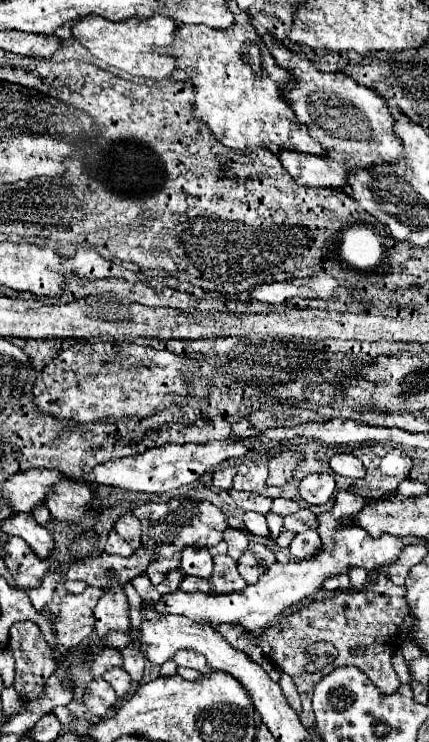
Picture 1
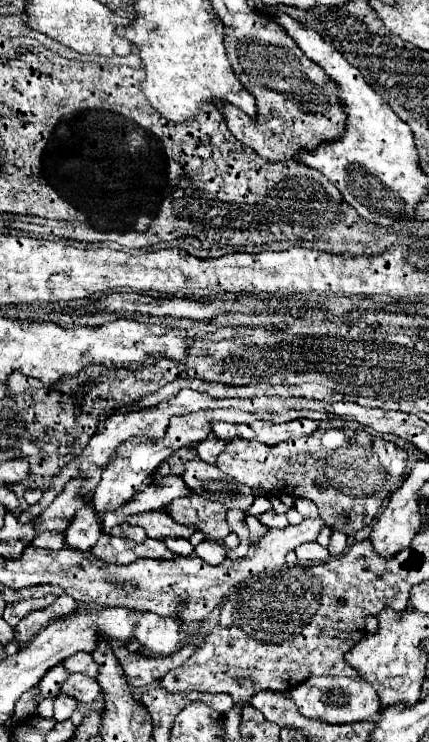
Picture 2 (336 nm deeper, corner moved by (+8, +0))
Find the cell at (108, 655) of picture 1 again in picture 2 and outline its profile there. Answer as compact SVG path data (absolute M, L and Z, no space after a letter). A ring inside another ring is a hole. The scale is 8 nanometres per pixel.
M193 644L183 646L181 650L173 652L171 656L141 656L137 652L129 652L125 646L119 646L113 650L113 654L117 656L121 668L125 670L127 682L131 686L149 686L151 682L161 680L169 670L181 666L191 652L195 650Z

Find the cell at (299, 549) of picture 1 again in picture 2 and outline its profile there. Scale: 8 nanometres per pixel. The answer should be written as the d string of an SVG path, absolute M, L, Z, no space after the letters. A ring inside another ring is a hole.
M311 542L311 544L301 544L295 550L297 558L303 562L325 562L329 558L327 548L323 548L319 542Z

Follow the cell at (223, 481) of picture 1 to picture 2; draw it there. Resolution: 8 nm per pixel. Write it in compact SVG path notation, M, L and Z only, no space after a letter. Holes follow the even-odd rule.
M207 438L197 446L197 456L209 464L215 464L215 458L219 452L223 452L225 442L219 438Z

